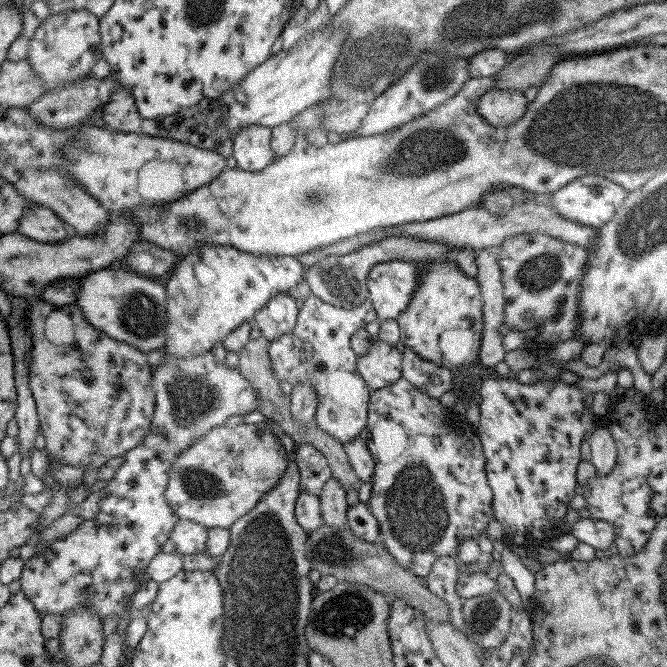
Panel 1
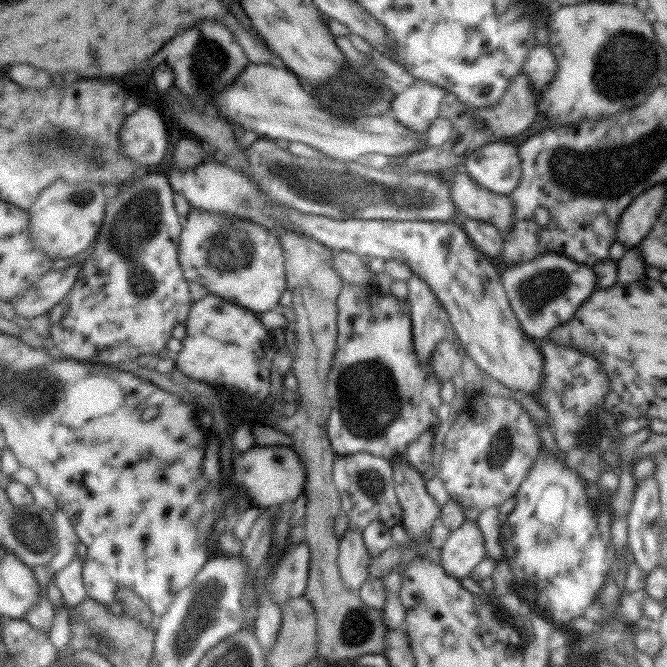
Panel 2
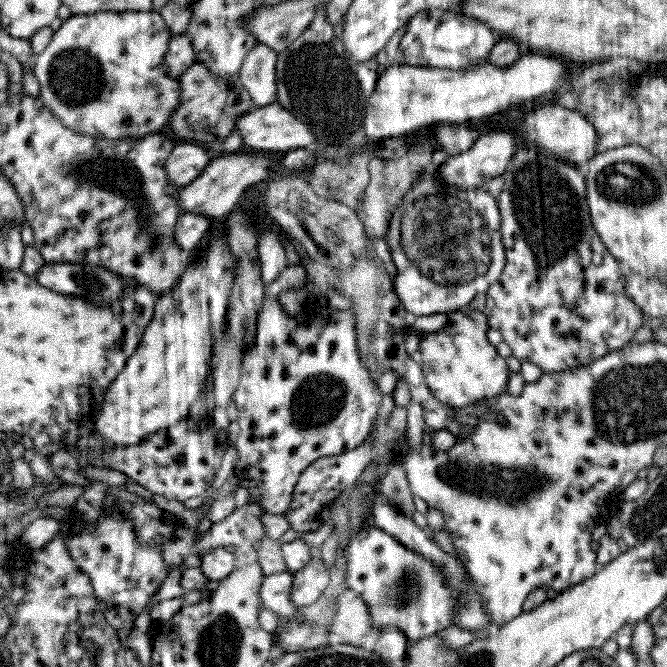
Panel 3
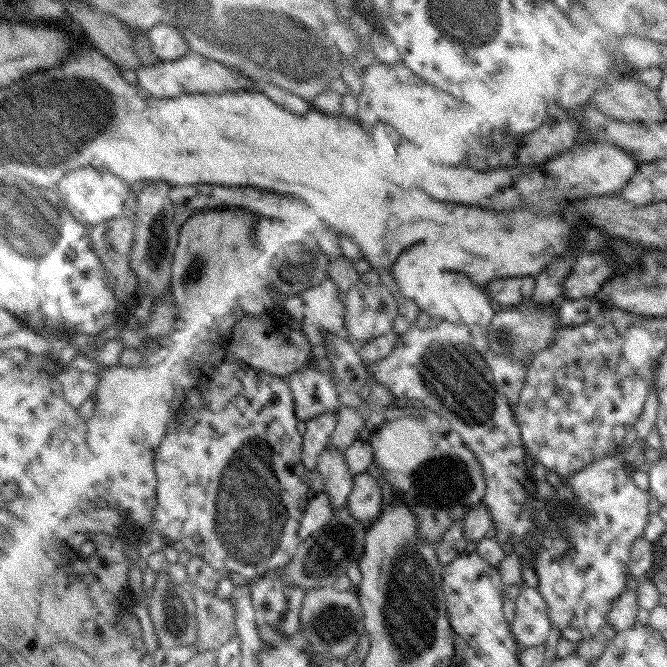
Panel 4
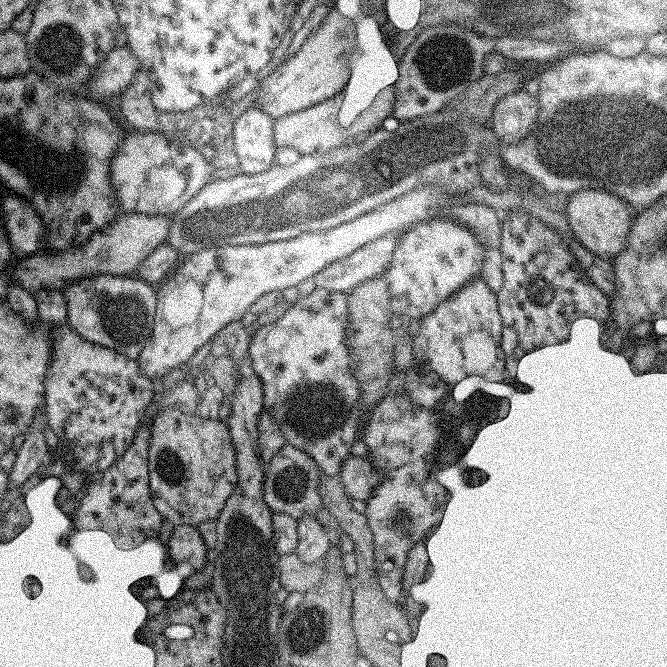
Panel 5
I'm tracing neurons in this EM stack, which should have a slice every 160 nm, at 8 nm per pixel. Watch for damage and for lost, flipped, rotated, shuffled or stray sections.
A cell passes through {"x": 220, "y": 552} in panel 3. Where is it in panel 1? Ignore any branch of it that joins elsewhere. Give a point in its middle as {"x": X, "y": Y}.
{"x": 188, "y": 537}

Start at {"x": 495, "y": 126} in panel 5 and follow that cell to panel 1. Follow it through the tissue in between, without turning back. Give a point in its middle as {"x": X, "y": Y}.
{"x": 503, "y": 108}

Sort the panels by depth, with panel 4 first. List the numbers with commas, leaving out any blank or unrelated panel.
4, 1, 5, 2, 3

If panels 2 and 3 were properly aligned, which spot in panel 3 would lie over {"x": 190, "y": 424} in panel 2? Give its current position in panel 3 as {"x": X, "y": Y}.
{"x": 494, "y": 427}

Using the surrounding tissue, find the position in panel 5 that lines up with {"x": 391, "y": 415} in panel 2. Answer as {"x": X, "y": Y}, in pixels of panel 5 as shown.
{"x": 273, "y": 411}

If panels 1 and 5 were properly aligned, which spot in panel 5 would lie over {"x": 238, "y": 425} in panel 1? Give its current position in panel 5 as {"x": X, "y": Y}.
{"x": 214, "y": 419}

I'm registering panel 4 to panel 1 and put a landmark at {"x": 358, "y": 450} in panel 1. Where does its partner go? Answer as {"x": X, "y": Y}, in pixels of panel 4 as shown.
{"x": 307, "y": 446}

